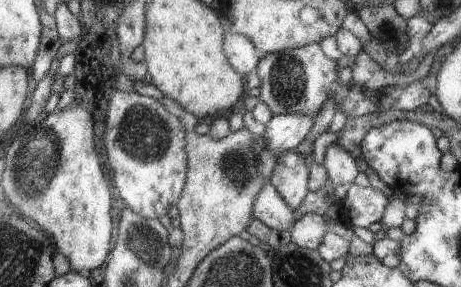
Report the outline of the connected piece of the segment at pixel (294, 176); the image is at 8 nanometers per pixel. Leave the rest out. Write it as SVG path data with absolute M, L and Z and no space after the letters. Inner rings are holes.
M297 149L287 150L278 156L270 182L292 210L297 209L309 193L308 174L305 156Z

